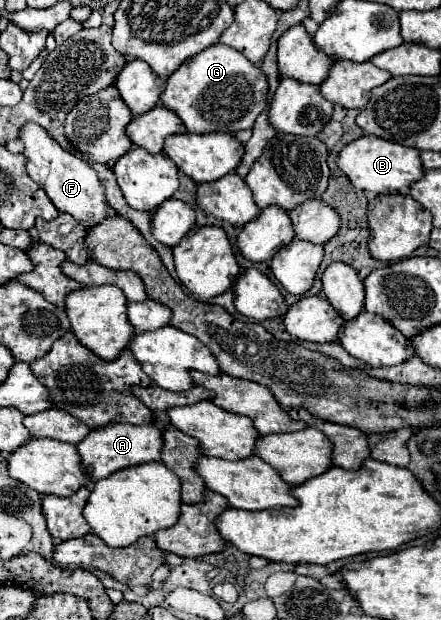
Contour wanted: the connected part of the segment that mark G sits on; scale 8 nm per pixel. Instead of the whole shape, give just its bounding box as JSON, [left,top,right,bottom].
[161,43,267,133]

